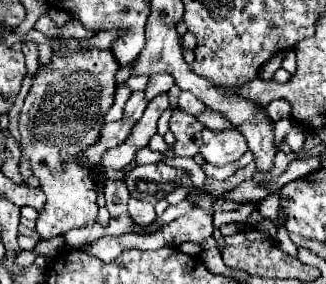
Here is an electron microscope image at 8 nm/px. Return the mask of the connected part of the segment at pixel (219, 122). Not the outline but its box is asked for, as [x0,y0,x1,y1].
[199,108,235,132]

